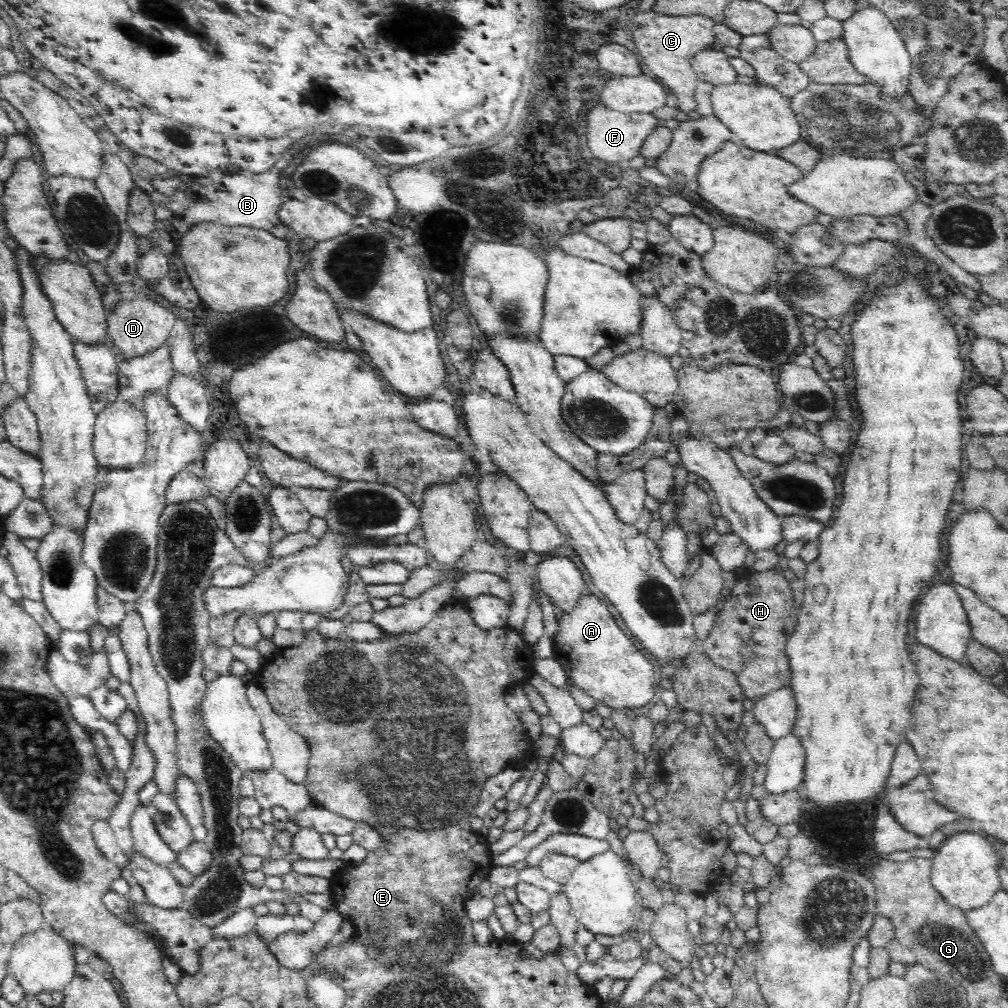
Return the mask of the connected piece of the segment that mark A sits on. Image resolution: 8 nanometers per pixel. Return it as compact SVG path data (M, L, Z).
M584 592L578 603L570 612L559 612L556 616L558 627L554 643L554 658L562 665L566 673L567 688L570 685L578 687L586 695L594 698L596 702L608 706L612 710L619 708L638 709L648 704L652 704L654 698L654 668L646 659L644 651L638 650L630 638L618 627L616 620L610 613L610 608L606 606L606 600L599 596Z

